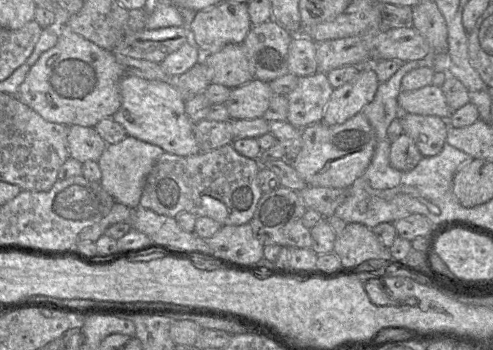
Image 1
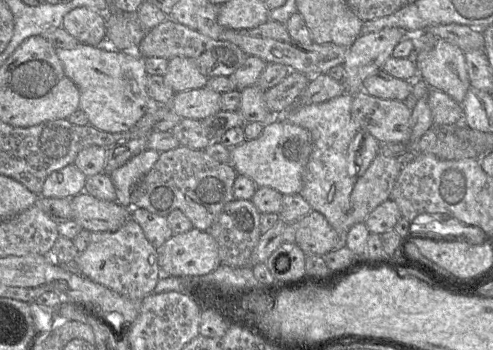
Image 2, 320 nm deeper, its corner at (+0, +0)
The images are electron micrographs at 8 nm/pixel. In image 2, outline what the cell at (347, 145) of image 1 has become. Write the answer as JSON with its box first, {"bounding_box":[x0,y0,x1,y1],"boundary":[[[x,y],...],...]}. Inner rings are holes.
{"bounding_box":[230,115,313,195],"boundary":[[[275,115],[264,124],[259,137],[246,139],[230,149],[230,164],[238,175],[250,178],[257,187],[270,187],[282,195],[298,194],[312,150],[313,140],[308,130],[287,122],[283,115]]]}

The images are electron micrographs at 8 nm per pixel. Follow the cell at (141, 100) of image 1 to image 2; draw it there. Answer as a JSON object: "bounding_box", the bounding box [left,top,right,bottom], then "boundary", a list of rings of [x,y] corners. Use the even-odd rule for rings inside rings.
{"bounding_box":[56,43,153,133],"boundary":[[[79,43],[73,49],[58,48],[56,54],[62,63],[65,75],[79,89],[79,109],[87,115],[91,126],[110,133],[128,131],[153,106],[147,93],[148,74],[145,69],[145,58],[136,55],[135,51],[120,52],[106,45],[91,46]]]}

